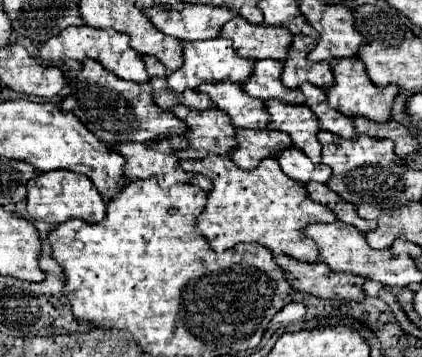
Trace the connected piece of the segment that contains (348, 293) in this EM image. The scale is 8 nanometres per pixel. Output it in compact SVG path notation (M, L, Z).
M276 256L276 264L286 272L286 278L292 288L298 292L306 292L318 298L330 298L330 300L364 300L364 282L366 278L346 274L346 272L334 272L322 262L318 264L306 264L300 260L294 260L290 256Z

